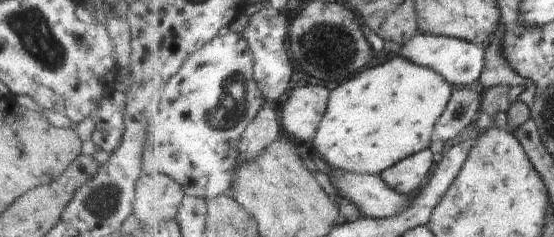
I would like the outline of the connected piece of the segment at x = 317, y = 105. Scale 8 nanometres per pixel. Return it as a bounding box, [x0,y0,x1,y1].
[283,84,332,141]

